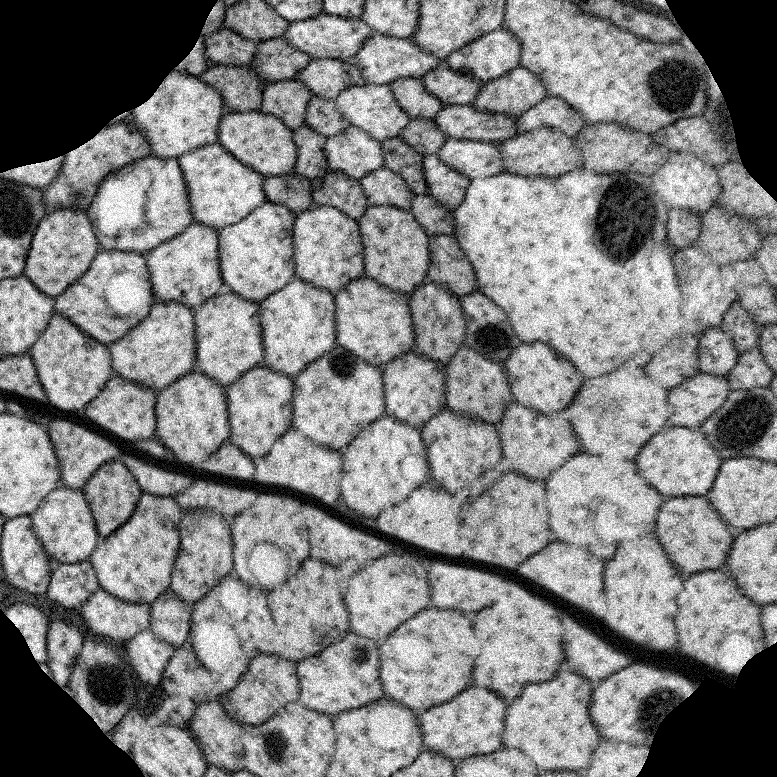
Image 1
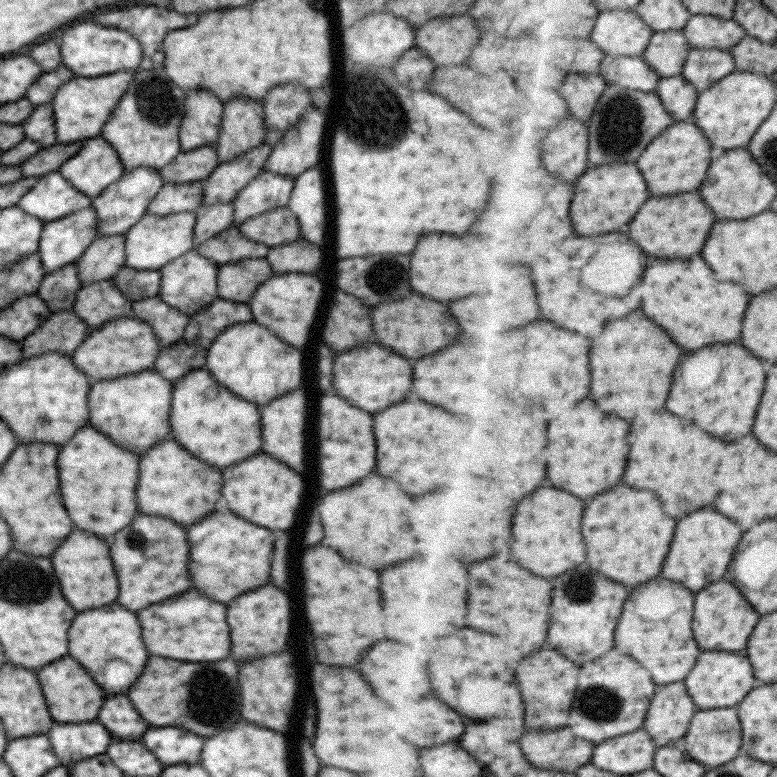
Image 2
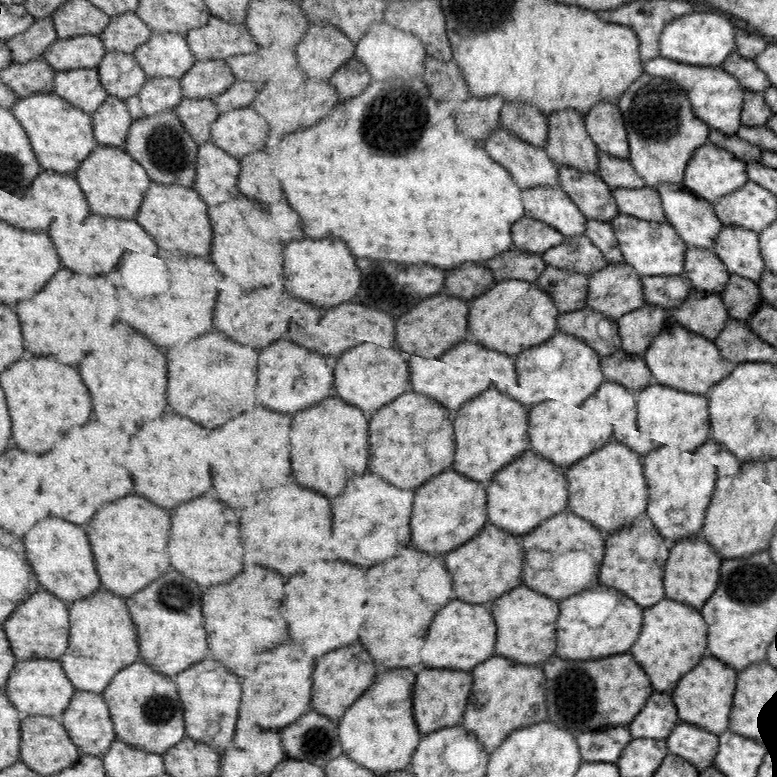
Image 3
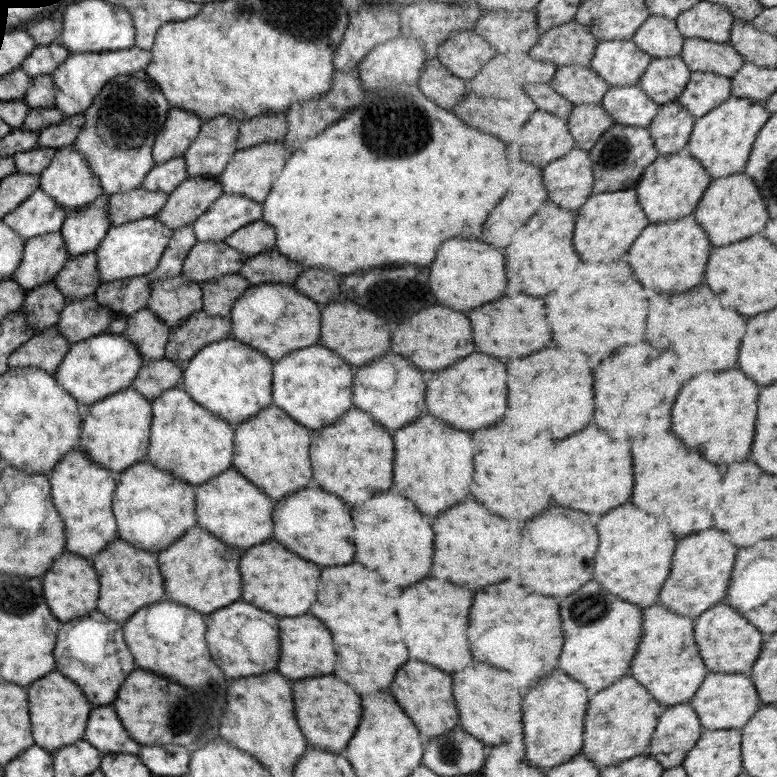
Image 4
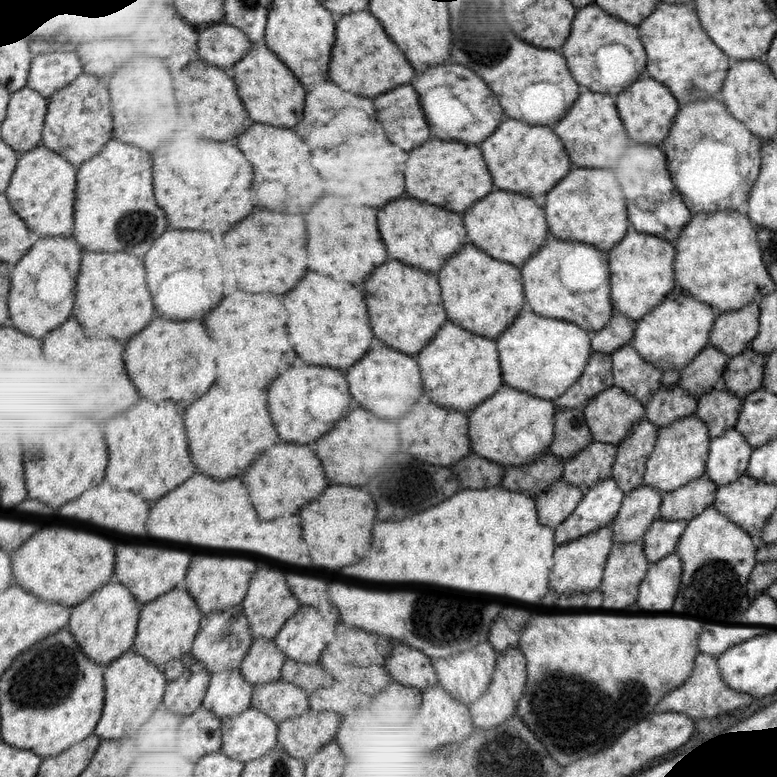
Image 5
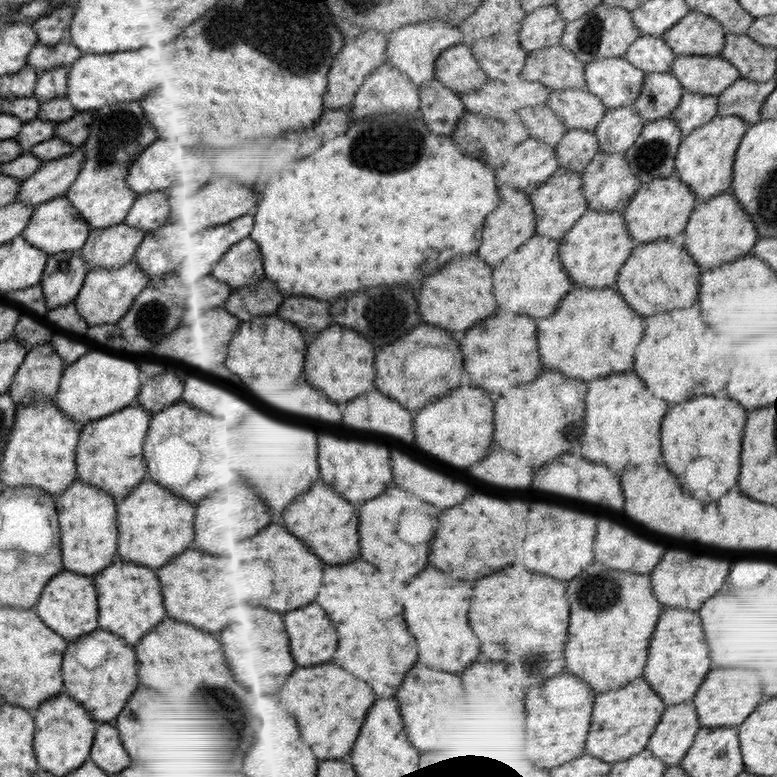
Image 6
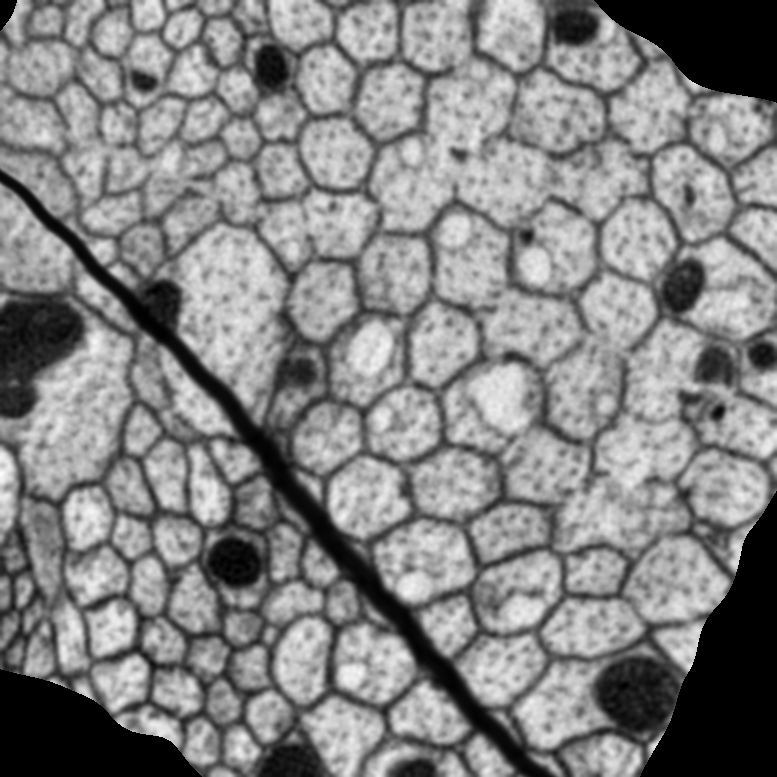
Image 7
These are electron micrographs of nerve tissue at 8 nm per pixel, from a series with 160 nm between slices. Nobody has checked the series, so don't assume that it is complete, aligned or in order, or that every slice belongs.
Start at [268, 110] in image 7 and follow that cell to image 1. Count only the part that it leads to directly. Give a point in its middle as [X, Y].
[750, 425]

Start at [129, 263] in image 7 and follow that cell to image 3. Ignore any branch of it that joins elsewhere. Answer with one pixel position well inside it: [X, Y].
[352, 80]

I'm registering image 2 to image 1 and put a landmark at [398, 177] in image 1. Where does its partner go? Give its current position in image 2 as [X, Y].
[239, 251]

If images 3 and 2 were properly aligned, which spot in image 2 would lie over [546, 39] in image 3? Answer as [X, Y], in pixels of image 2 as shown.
[261, 41]

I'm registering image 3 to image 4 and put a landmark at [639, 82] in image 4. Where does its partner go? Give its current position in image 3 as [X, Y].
[150, 87]

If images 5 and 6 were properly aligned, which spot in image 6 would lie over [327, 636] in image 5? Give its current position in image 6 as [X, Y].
[514, 145]

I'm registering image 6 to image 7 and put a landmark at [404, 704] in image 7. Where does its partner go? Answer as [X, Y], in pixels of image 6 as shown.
[83, 510]

